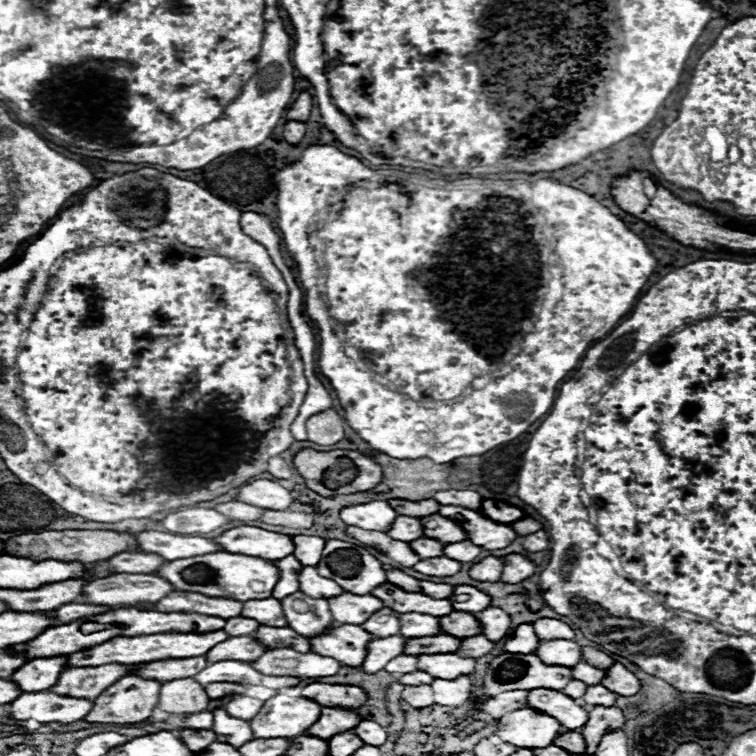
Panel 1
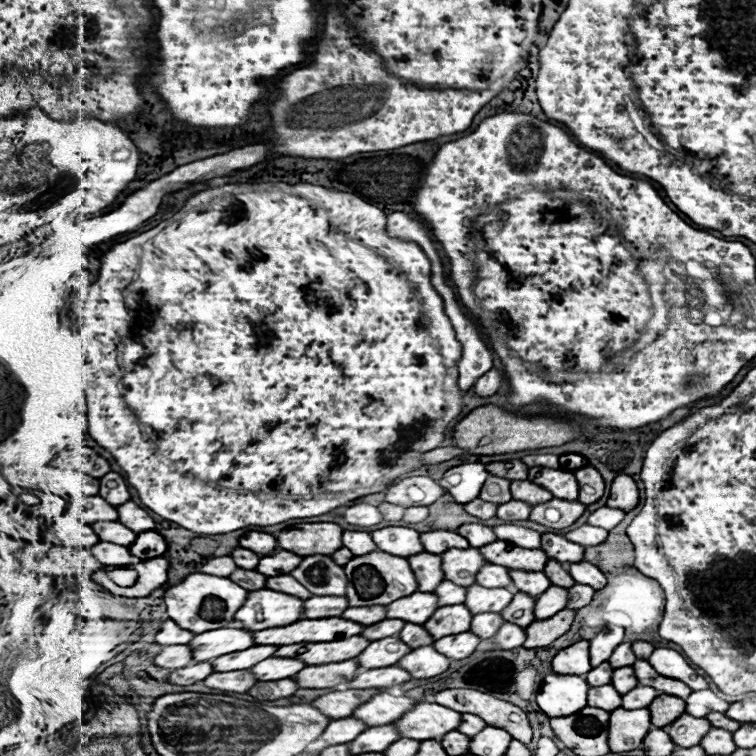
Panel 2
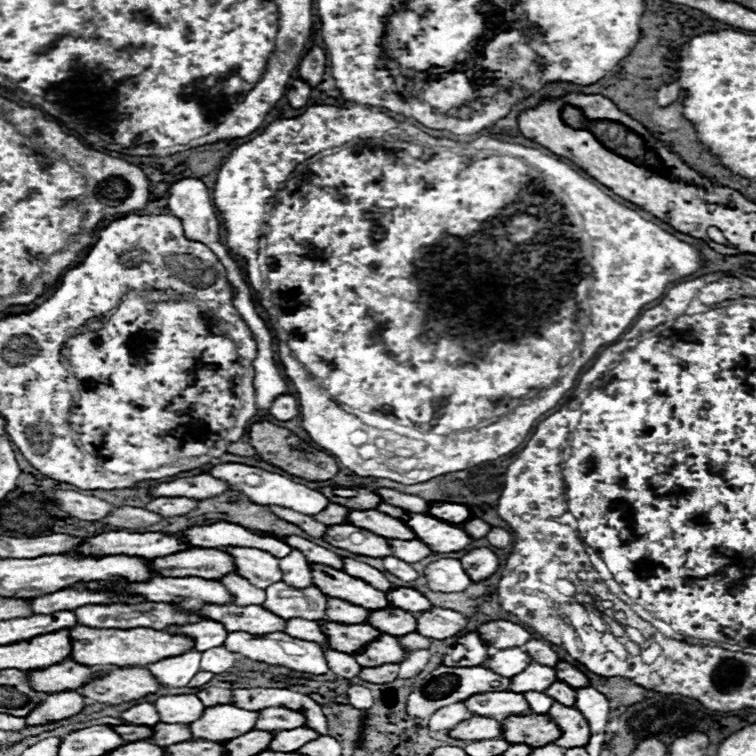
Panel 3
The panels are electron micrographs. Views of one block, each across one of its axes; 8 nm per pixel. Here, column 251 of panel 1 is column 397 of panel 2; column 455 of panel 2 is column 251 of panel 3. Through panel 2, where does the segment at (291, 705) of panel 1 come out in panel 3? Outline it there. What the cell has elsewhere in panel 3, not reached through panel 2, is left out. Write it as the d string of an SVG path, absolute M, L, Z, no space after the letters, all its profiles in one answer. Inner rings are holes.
M232 704L210 706L204 710L204 716L190 724L194 738L202 740L232 740L250 732L258 720L258 712L244 710Z

